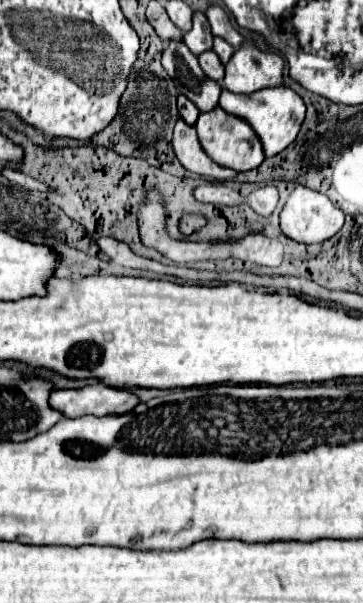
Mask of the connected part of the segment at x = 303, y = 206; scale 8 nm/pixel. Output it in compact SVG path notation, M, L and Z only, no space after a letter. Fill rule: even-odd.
M296 186L294 192L290 194L286 206L280 212L280 228L282 228L282 232L288 238L304 242L304 244L314 244L314 242L320 244L320 242L332 238L342 228L342 224L344 224L344 212L338 210L328 200L328 196L324 196L322 192L310 190L306 186Z

